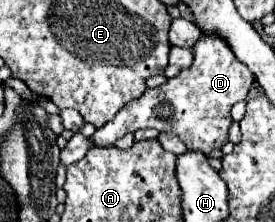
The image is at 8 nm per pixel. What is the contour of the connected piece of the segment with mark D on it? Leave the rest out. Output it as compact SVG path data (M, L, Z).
M202 36L194 46L194 62L190 68L154 90L148 88L140 100L124 106L112 122L96 130L92 140L96 140L96 146L112 146L126 132L156 128L158 132L180 136L188 150L198 150L208 156L212 150L222 148L228 142L228 128L232 124L230 108L248 96L252 82L252 72L228 52L228 44L216 40L216 36Z

